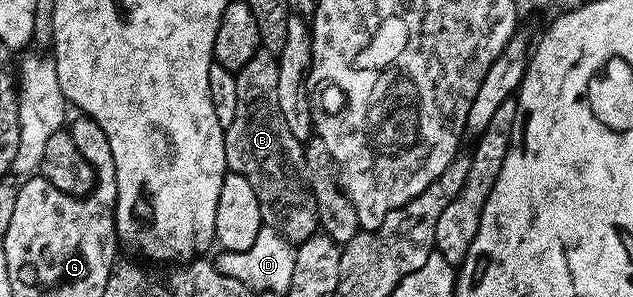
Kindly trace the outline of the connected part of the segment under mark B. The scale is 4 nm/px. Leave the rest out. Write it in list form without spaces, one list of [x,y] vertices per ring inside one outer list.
[[[264,48],[257,51],[243,68],[236,71],[237,103],[235,104],[235,120],[225,127],[225,164],[232,173],[243,176],[255,188],[255,196],[259,200],[259,212],[264,225],[279,232],[288,242],[300,244],[315,233],[319,225],[316,210],[316,198],[305,167],[305,147],[287,128],[287,120],[283,120],[283,112],[279,108],[279,64],[277,55]]]

